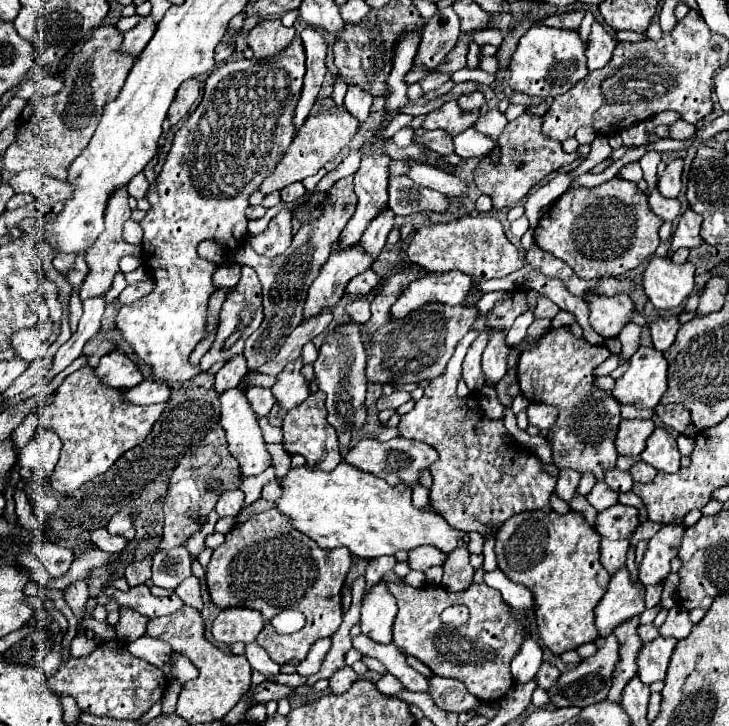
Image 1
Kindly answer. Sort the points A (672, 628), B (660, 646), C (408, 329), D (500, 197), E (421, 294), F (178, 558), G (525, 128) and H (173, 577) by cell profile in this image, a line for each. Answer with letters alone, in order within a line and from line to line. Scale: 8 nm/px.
A
B
C
D G
E
F H

